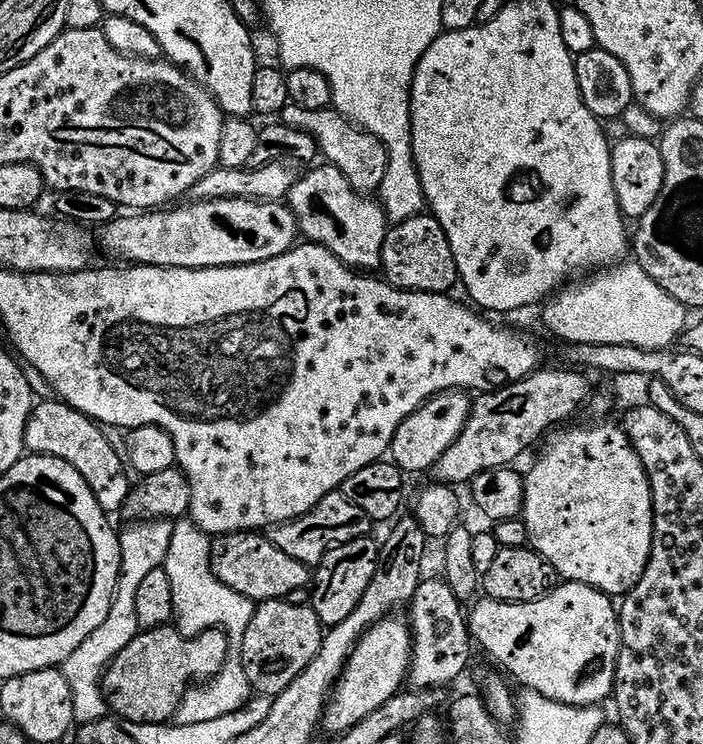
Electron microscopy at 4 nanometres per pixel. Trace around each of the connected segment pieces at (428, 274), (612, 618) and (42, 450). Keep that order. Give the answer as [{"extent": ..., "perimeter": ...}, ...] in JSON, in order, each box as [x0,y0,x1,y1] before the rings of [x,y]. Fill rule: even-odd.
[{"extent":[381,218,457,290],"perimeter":[[[409,218],[399,226],[393,227],[387,233],[381,251],[381,272],[383,271],[385,281],[393,288],[412,290],[417,287],[416,280],[433,280],[436,284],[444,284],[451,276],[457,275],[456,261],[452,250],[451,239],[446,235],[439,219],[432,220],[416,220],[417,218]]]},{"extent":[470,582,622,708],"perimeter":[[[571,582],[561,583],[559,586],[552,589],[550,592],[545,592],[542,596],[537,596],[536,599],[527,602],[515,602],[515,601],[497,601],[492,602],[487,611],[478,612],[478,622],[470,622],[470,634],[474,638],[480,632],[483,644],[488,644],[485,649],[485,653],[489,654],[490,651],[494,650],[496,655],[491,659],[494,661],[497,656],[502,658],[498,666],[502,669],[505,664],[508,664],[512,670],[514,670],[513,679],[521,686],[525,688],[534,688],[541,695],[544,695],[548,700],[556,700],[559,704],[572,704],[575,708],[586,708],[589,706],[600,706],[605,702],[604,699],[613,695],[613,688],[616,684],[616,666],[617,660],[620,657],[620,651],[622,649],[621,643],[621,629],[616,629],[616,612],[612,609],[612,604],[603,596],[602,593],[596,592],[595,587],[586,584],[574,584]]]},{"extent":[24,399,122,506],"perimeter":[[[55,399],[48,400],[45,404],[37,403],[33,407],[32,415],[28,418],[28,425],[24,431],[24,447],[29,453],[37,456],[53,456],[59,460],[65,460],[71,464],[77,472],[84,475],[93,492],[97,493],[100,503],[108,506],[116,496],[116,491],[120,488],[120,460],[122,464],[122,456],[112,449],[110,441],[104,437],[105,429],[95,421],[88,419],[78,410],[72,409],[70,405],[57,402]]]}]

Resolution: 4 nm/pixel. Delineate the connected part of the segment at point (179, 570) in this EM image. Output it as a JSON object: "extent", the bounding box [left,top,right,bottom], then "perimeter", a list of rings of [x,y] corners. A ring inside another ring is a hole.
{"extent":[163,522,255,640],"perimeter":[[[190,522],[175,525],[170,550],[163,564],[170,581],[173,627],[185,640],[198,637],[212,627],[219,627],[231,637],[242,638],[253,620],[255,601],[228,588],[214,577],[211,569],[200,568],[199,562],[206,561],[212,550],[213,537],[201,525],[198,526]]]}

